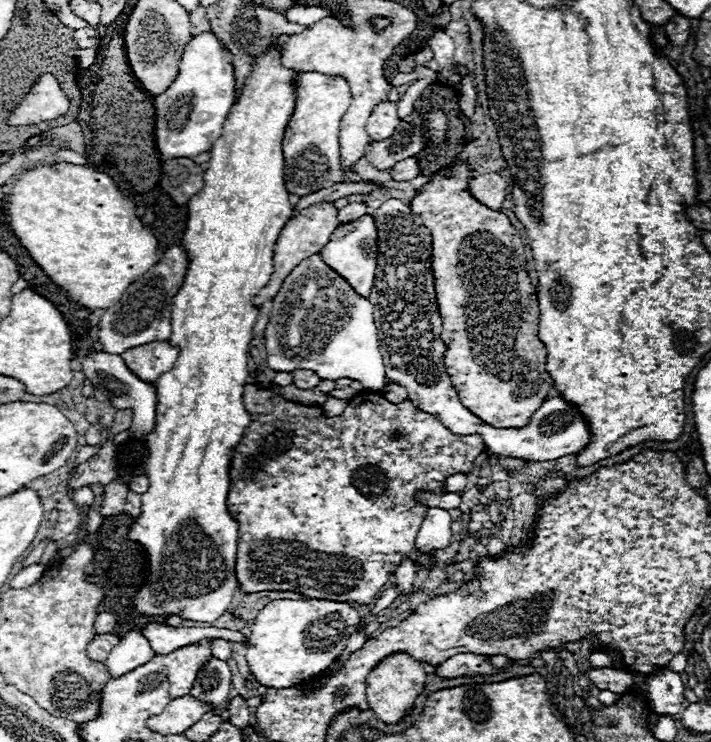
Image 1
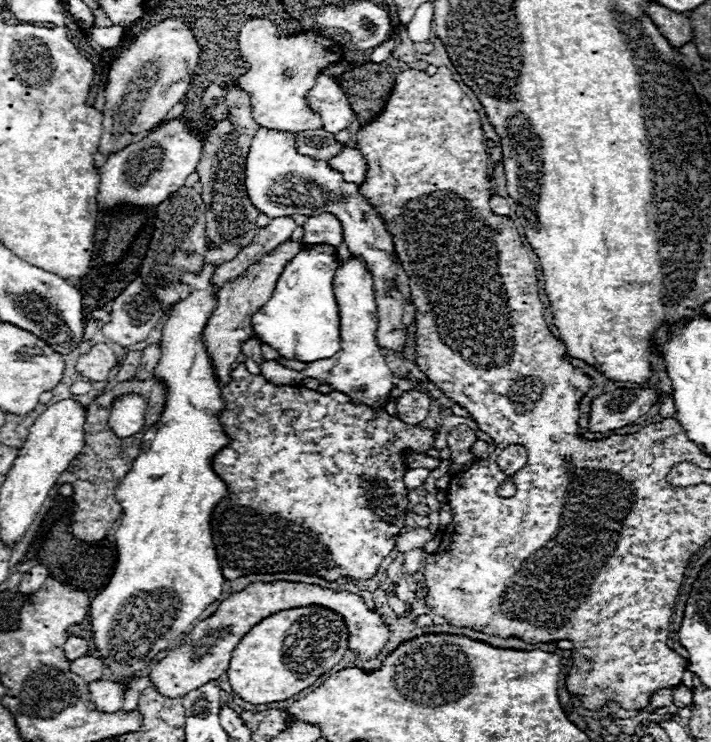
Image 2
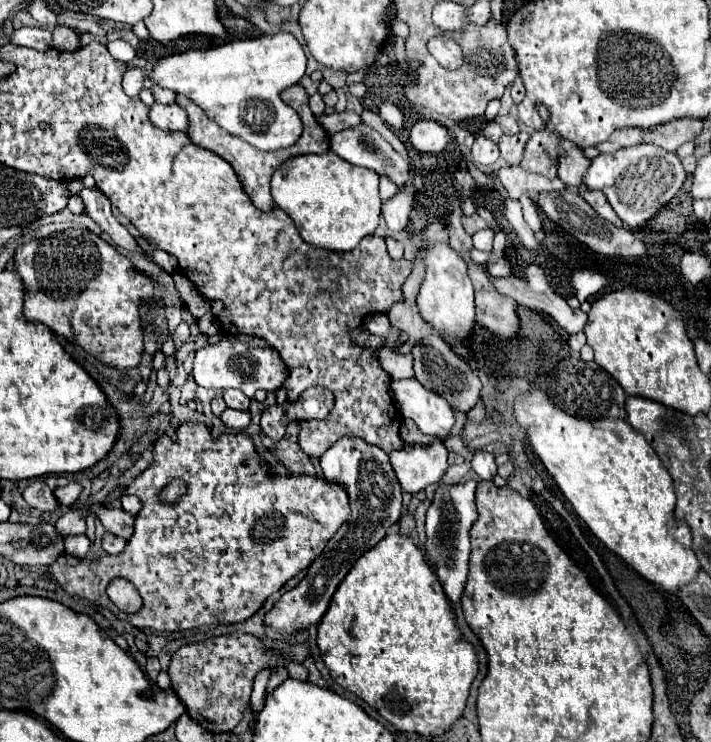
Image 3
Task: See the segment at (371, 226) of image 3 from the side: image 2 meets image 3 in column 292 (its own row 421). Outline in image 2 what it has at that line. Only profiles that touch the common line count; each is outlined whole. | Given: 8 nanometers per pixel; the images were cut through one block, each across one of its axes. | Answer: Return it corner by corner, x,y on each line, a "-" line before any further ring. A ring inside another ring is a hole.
204,264
200,274
182,272
180,282
188,284
188,298
180,300
168,316
160,338
160,360
154,368
154,376
166,386
166,404
160,420
144,434
140,456
134,460
132,470
116,486
116,500
124,508
122,524
116,530
118,564
110,584
90,602
90,620
94,642
106,656
106,666
112,668
114,678
126,688
132,676
138,676
160,650
168,648
180,634
188,632
188,624
200,618
200,614
216,602
222,594
224,576
220,560
212,542
212,512
228,488
224,480
212,468
212,458
218,450
228,446
230,436
220,424
220,410
226,408
214,364
208,356
202,332
210,314
218,304
214,292
212,274
216,266

